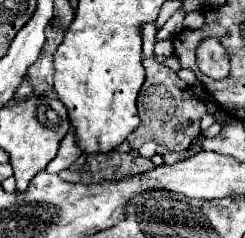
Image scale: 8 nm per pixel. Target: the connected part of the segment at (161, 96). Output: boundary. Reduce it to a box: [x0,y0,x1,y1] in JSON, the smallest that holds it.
[127,57,207,152]

